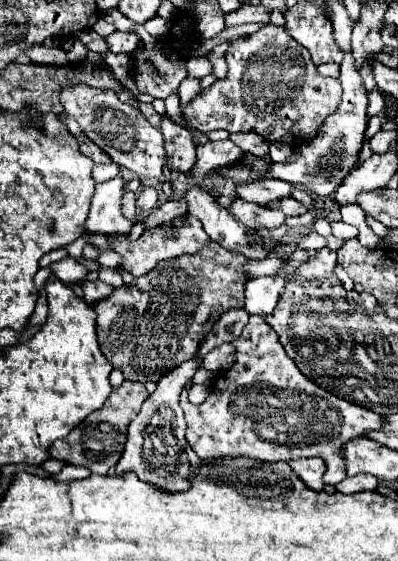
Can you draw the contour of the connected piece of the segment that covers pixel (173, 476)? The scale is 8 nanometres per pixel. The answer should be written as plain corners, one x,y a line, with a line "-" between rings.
192,357
190,361
184,361
182,365
174,367
172,371
168,371
166,375
160,377
160,381
156,383
156,391
148,395
148,399
144,401
138,417
130,423
128,429
128,439
124,445
124,453
116,465
116,475
122,473
136,473
138,479
166,489
166,491
182,491
182,489
190,489
190,461
186,455
186,421
184,421
184,413
180,407
180,393
186,385
186,381
190,381
194,377
194,373
198,371
198,367
202,365
202,357

